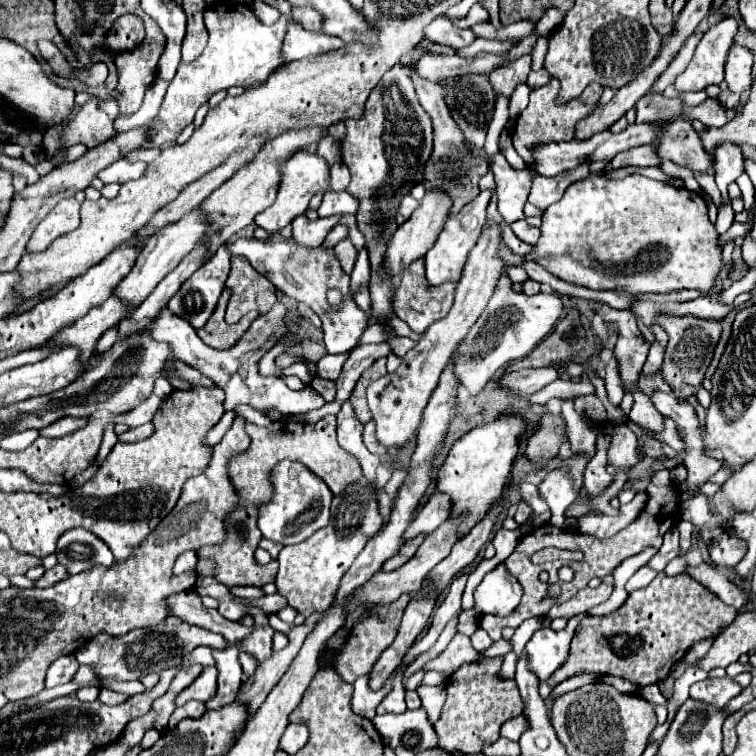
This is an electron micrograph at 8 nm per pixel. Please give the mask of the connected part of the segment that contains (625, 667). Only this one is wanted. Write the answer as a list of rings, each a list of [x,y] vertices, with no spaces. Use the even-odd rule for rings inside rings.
[[[659,572],[647,588],[629,594],[615,612],[607,616],[585,616],[575,630],[565,668],[541,682],[539,692],[543,698],[549,698],[557,684],[585,672],[621,676],[639,688],[657,684],[669,676],[671,666],[679,662],[693,644],[717,636],[719,628],[729,626],[735,614],[737,610],[733,606],[721,602],[717,594],[689,574],[667,576]]]

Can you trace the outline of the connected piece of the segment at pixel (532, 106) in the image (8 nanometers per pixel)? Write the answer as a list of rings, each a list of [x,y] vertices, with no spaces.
[[[551,78],[549,84],[537,88],[531,92],[531,100],[529,106],[519,114],[519,118],[515,120],[515,128],[513,128],[513,146],[519,152],[519,156],[525,162],[531,162],[531,152],[529,146],[531,144],[539,144],[539,142],[567,142],[573,140],[573,126],[577,124],[577,120],[581,120],[581,116],[587,116],[589,112],[595,110],[599,96],[603,94],[601,84],[589,84],[589,88],[583,90],[583,94],[577,100],[571,100],[565,106],[557,106],[553,104],[553,96],[557,96],[557,88],[559,82],[555,78]]]

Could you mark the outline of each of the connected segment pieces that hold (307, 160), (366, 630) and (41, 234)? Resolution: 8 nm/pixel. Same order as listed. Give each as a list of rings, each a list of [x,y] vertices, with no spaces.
[[[297,152],[293,154],[281,168],[281,182],[277,188],[277,198],[273,206],[269,206],[265,212],[261,212],[255,218],[255,224],[269,234],[277,234],[283,226],[293,222],[295,216],[301,216],[309,208],[309,200],[317,192],[327,192],[329,190],[329,166],[323,158],[317,154],[307,154],[307,152]]]
[[[401,596],[399,600],[395,600],[395,602],[389,604],[389,606],[373,606],[373,608],[369,610],[369,612],[371,612],[369,618],[363,620],[363,622],[359,622],[359,624],[353,628],[347,644],[345,644],[343,650],[335,656],[335,662],[333,662],[333,666],[337,668],[337,672],[341,674],[341,678],[343,678],[345,682],[351,682],[351,684],[353,684],[359,676],[365,676],[365,674],[371,672],[371,668],[373,668],[373,664],[377,662],[377,658],[381,656],[381,652],[383,652],[383,650],[393,642],[393,638],[397,636],[397,628],[399,628],[399,624],[401,624],[401,616],[403,616],[409,600],[411,600],[411,596]]]
[[[65,198],[33,230],[33,236],[27,242],[27,252],[43,252],[55,238],[75,230],[77,226],[79,226],[79,202],[75,198]]]

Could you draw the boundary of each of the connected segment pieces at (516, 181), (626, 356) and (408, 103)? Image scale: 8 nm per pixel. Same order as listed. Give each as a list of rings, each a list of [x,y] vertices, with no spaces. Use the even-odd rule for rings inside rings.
[[[503,154],[493,156],[493,174],[497,184],[497,198],[499,198],[499,214],[507,224],[525,218],[523,206],[529,196],[531,188],[531,174],[529,170],[513,168]]]
[[[595,302],[593,308],[595,308],[595,314],[599,318],[603,318],[605,324],[611,322],[611,324],[617,324],[617,328],[619,328],[619,338],[617,338],[613,352],[619,360],[619,372],[621,372],[621,380],[625,384],[625,390],[633,390],[635,378],[639,376],[639,372],[647,360],[649,342],[641,336],[633,312],[613,310],[601,302]]]
[[[401,64],[393,66],[373,88],[365,104],[361,120],[345,120],[345,136],[341,140],[341,160],[351,172],[347,192],[359,200],[357,228],[365,234],[365,246],[371,260],[371,278],[381,278],[379,264],[383,260],[389,236],[397,230],[397,204],[409,194],[409,188],[421,182],[425,160],[433,146],[433,126],[429,114],[413,92]],[[367,220],[375,220],[367,224]]]

